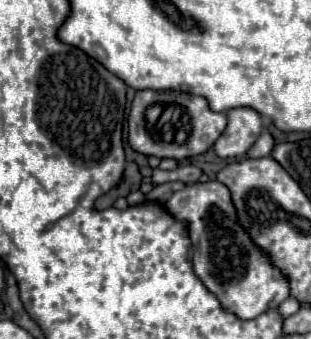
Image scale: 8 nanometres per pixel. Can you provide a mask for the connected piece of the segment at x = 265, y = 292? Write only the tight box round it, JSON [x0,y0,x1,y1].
[165,181,289,321]

